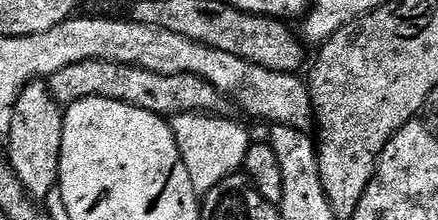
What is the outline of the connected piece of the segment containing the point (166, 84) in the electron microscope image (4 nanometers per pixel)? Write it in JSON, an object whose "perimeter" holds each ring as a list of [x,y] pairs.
{"perimeter":[[[99,60],[69,64],[69,68],[61,68],[61,72],[46,79],[46,83],[47,89],[51,91],[51,97],[63,108],[73,105],[77,100],[104,98],[105,100],[117,100],[121,104],[129,104],[133,108],[141,108],[145,112],[159,114],[168,120],[181,114],[218,111],[215,109],[221,102],[219,93],[208,82],[197,76],[188,74],[161,76],[157,72],[149,72],[145,68]]]}

